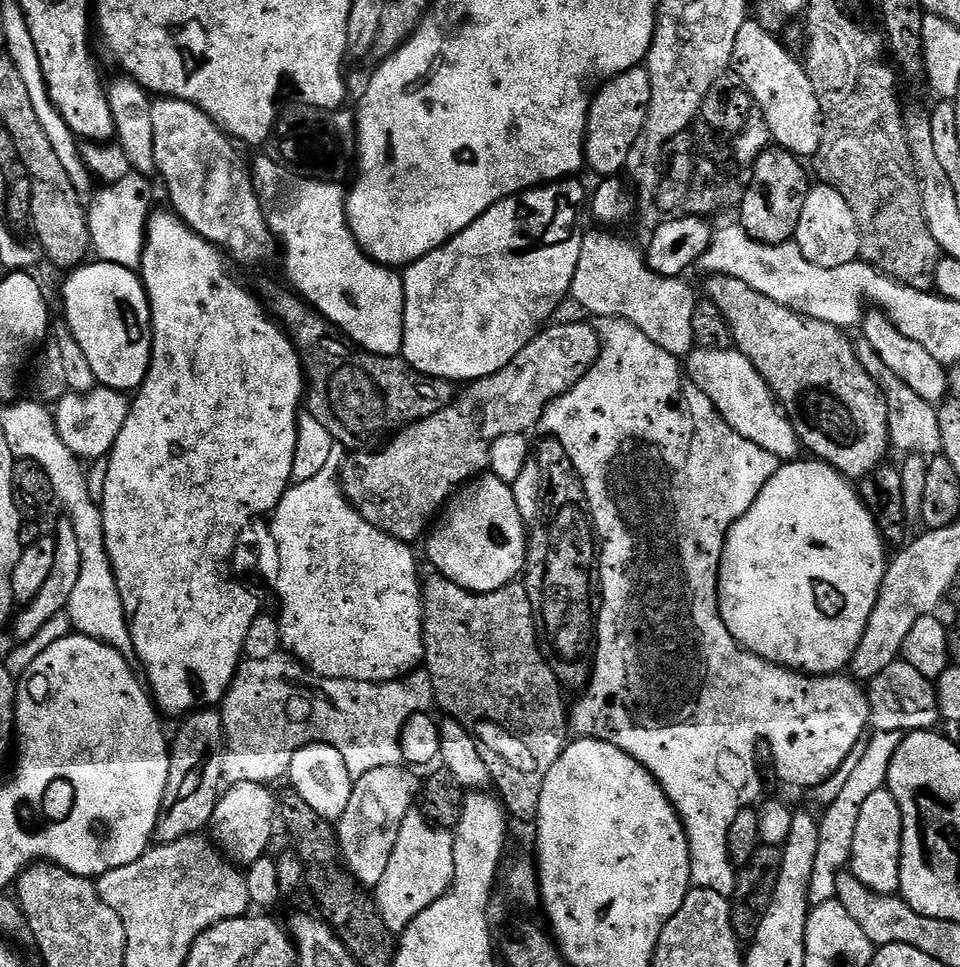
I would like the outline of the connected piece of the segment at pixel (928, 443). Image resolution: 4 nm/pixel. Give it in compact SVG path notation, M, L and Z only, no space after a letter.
M857 339L854 347L858 354L858 362L862 362L866 374L874 378L874 382L884 393L884 400L888 404L888 438L891 447L895 451L897 448L900 454L917 452L927 458L941 455L944 447L937 409L922 398L918 398L918 394L914 394L914 390L910 390L910 386L906 386L906 382L902 382L902 378L898 378L898 374L894 374L894 370L890 370L890 366L886 366L882 358L878 358L874 346L870 346L868 340Z

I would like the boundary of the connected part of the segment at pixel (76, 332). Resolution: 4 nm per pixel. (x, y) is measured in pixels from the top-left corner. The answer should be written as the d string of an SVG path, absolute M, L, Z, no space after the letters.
M103 262L85 263L69 271L67 276L62 320L72 331L78 346L82 346L82 351L86 353L86 358L94 369L97 385L125 394L135 393L144 385L152 361L152 311L148 305L148 291L144 289L143 280L133 269Z

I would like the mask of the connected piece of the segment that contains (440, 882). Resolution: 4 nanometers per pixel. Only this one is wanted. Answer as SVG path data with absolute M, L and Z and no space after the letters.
M419 811L409 812L398 835L398 844L387 863L386 874L374 888L376 908L382 922L394 934L403 932L426 906L438 902L456 877L454 874L454 838L452 832L428 823Z

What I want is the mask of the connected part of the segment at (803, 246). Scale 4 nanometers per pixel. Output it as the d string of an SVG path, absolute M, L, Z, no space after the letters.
M817 183L809 187L806 206L802 206L802 218L798 218L794 243L807 260L814 262L814 266L837 268L855 264L861 259L860 231L854 210L850 210L846 198L842 198L842 194L838 194L832 185Z

